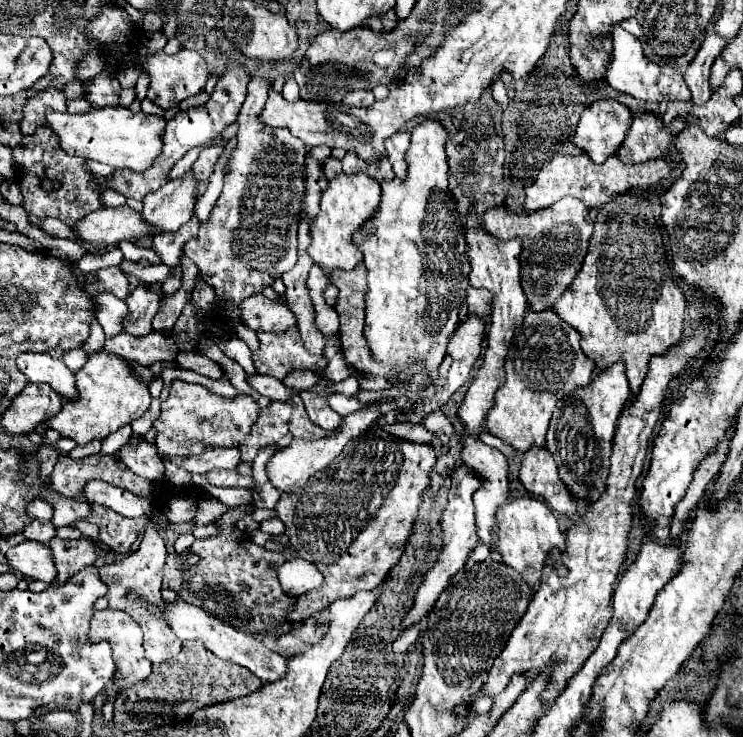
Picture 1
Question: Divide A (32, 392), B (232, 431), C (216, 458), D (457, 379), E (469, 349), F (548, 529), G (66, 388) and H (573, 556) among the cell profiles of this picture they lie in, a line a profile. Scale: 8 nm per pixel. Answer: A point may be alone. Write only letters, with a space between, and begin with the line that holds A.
A
B
C
D E
F
G
H

